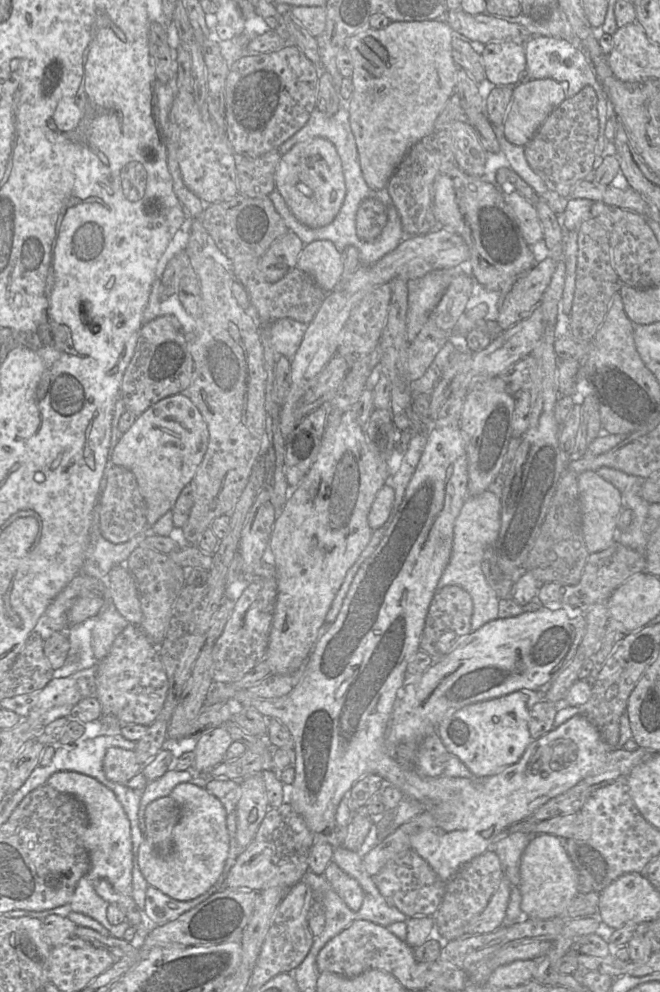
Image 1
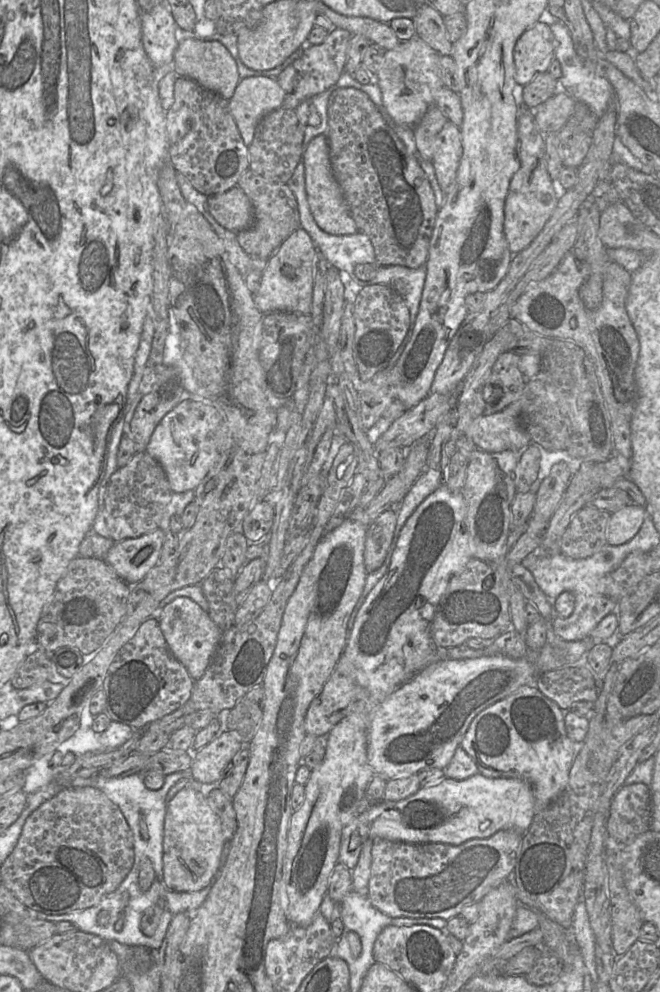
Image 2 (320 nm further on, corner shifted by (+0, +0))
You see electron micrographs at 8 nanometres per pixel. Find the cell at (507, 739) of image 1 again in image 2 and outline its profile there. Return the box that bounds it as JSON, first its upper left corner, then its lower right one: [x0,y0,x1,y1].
[460,685,581,814]

